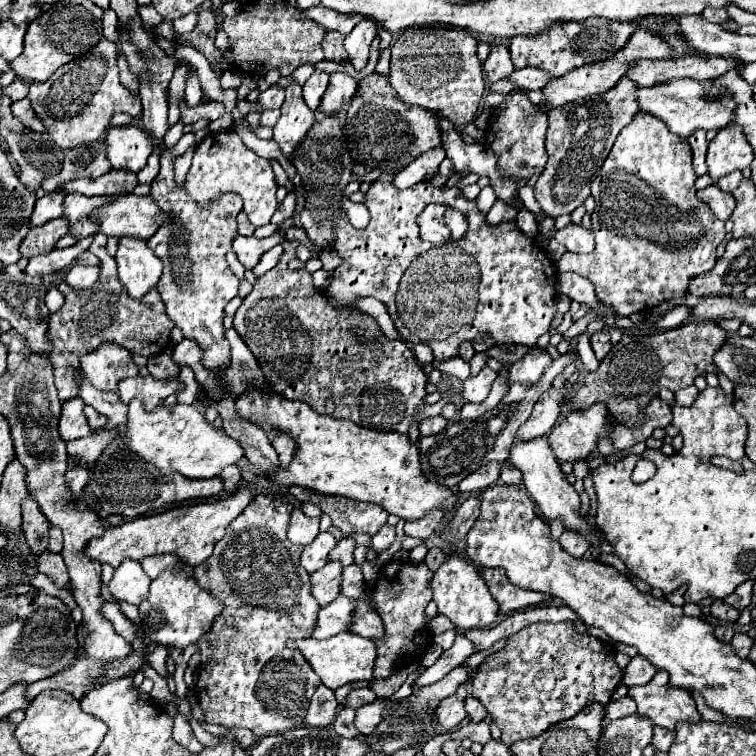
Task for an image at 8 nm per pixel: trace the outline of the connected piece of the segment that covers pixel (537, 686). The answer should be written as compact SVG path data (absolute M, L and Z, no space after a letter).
M573 622L559 624L533 624L521 632L509 636L505 648L489 654L475 672L471 682L473 696L483 702L495 724L501 728L501 740L513 744L521 738L535 738L543 734L551 724L573 718L591 702L601 702L603 706L611 700L611 694L621 684L621 668L615 662L615 648L601 642L595 636L577 632Z

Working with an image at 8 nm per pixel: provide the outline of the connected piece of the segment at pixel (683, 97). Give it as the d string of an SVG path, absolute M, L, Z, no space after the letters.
M671 80L667 84L655 84L651 88L639 88L639 110L645 114L655 114L655 118L667 122L667 128L673 134L679 134L679 138L689 138L693 130L721 130L727 122L733 120L733 100L723 96L721 100L707 102L705 96L709 94L709 82L697 82L697 80Z

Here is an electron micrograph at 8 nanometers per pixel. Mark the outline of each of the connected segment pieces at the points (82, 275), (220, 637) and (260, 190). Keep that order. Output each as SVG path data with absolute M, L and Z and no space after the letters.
M73 266L69 270L69 274L65 276L65 282L73 290L87 290L99 278L99 270L101 270L101 266Z
M273 494L255 496L241 516L229 524L227 534L219 540L213 554L203 564L195 566L197 584L225 604L209 636L199 640L201 664L195 674L199 706L205 712L205 722L221 724L225 728L249 728L257 736L277 734L301 726L311 696L321 684L319 676L311 670L311 666L307 666L303 654L287 648L287 640L311 636L321 606L311 594L309 572L299 564L303 546L295 546L287 538L291 510L283 500L271 496Z
M231 130L210 134L197 145L191 170L187 174L187 190L189 190L189 196L199 204L211 202L221 192L239 194L245 204L245 214L249 216L249 222L253 226L267 224L277 208L277 198L275 198L277 182L275 182L275 174L271 170L269 160L257 156Z

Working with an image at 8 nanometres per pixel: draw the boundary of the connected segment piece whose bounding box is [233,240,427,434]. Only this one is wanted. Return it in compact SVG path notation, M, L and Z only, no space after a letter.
M283 242L283 256L277 266L257 280L251 294L247 294L233 318L233 328L245 340L249 350L259 360L265 378L271 386L289 400L301 400L313 406L319 414L347 418L359 426L373 430L395 430L407 434L411 422L417 418L419 406L425 406L427 376L415 360L415 354L403 340L389 340L379 328L377 320L361 310L333 308L321 290L315 290L311 274L295 256L299 242Z

